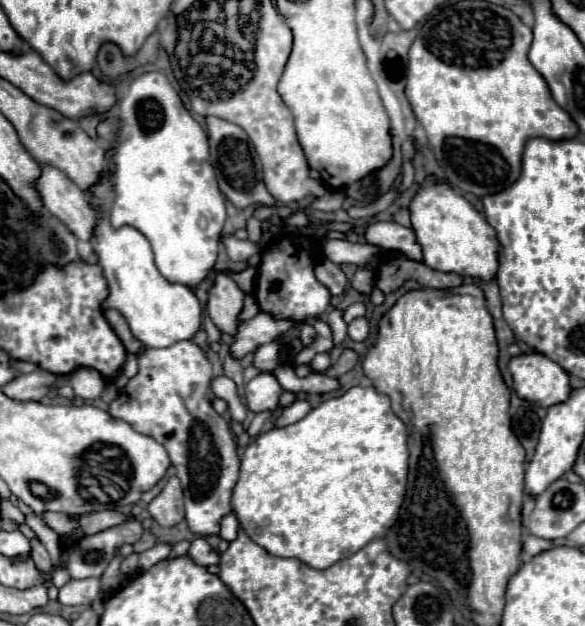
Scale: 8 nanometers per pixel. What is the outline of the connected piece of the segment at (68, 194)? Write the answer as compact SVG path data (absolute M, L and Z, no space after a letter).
M40 164L40 178L34 188L50 214L60 218L78 240L90 240L98 214L90 208L86 194L60 168Z

